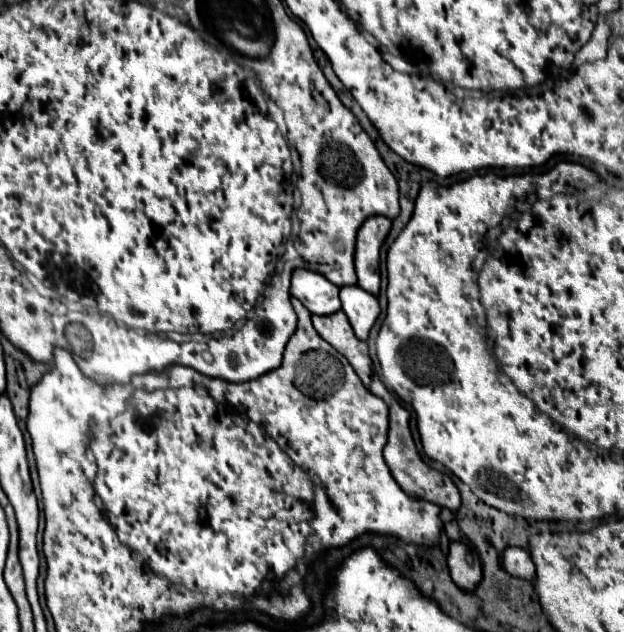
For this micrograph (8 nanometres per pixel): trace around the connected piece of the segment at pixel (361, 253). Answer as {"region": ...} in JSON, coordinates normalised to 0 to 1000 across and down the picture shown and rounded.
{"region":[[[612,340],[590,343],[571,375],[571,400],[567,422],[574,435],[574,454],[583,460],[606,467],[609,460],[609,388],[619,378],[628,350]]]}

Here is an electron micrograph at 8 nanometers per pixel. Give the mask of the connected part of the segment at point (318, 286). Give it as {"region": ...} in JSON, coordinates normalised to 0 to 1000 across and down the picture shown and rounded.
{"region":[[[471,426],[465,464],[503,498],[529,498],[545,489],[542,454],[519,435],[494,426]]]}

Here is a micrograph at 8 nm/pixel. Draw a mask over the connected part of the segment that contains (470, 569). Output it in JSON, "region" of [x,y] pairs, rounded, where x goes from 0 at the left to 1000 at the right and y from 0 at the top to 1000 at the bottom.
{"region":[[[721,859],[718,900],[724,919],[747,938],[763,935],[772,919],[772,894],[769,881],[740,859]]]}

